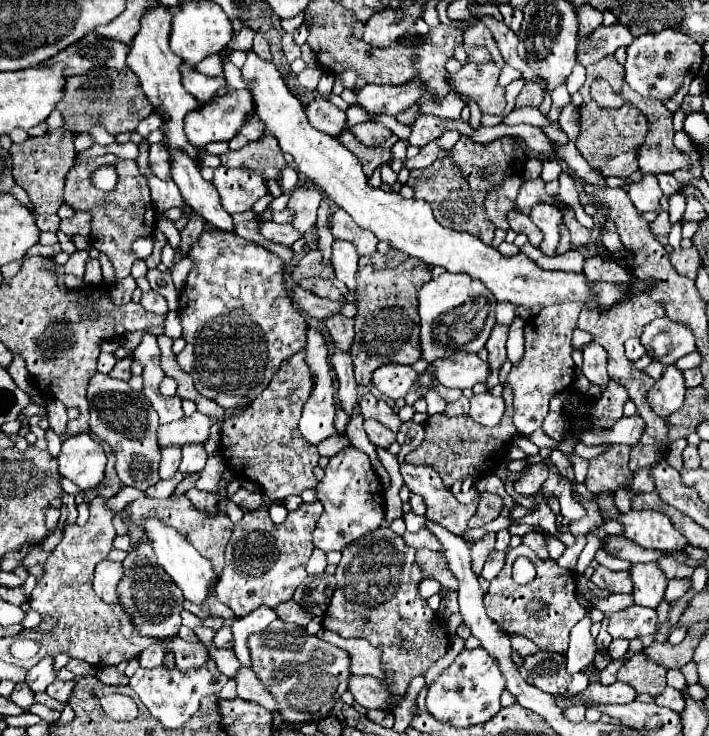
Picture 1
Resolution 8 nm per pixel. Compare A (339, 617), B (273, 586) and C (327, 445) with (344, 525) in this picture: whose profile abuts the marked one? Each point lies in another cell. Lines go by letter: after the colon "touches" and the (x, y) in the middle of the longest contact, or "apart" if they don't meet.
A: touches (362, 536)
B: touches (317, 521)
C: touches (339, 451)

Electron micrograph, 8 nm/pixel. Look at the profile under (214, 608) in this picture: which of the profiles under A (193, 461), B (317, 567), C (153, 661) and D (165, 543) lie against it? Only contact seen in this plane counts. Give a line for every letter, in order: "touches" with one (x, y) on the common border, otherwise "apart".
A: apart
B: apart
C: apart
D: touches (197, 603)

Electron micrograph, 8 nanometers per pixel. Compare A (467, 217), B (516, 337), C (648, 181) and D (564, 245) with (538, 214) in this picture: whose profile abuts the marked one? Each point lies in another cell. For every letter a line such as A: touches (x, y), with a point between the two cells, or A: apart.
A: apart
B: apart
C: apart
D: touches (559, 235)

